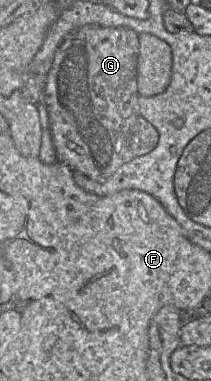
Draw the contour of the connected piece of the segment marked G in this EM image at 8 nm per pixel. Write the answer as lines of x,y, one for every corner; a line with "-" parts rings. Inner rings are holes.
85,25
60,42
44,88
58,162
102,181
123,163
155,149
159,133
139,112
138,56
139,34
125,27

